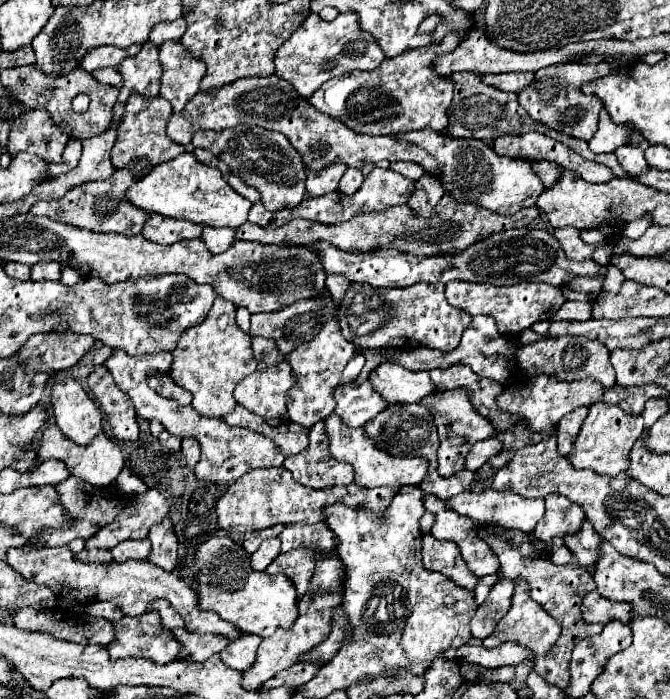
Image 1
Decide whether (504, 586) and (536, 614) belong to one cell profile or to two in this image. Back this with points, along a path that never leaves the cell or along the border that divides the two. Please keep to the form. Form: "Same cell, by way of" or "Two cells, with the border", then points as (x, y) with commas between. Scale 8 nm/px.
Two cells, with the border (483, 639), (493, 634), (501, 618), (509, 611), (514, 592), (514, 581)

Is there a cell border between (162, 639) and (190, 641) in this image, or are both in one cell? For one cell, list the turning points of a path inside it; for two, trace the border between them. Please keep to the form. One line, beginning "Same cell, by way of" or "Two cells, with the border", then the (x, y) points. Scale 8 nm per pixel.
Two cells, with the border (173, 631), (173, 634), (178, 638), (178, 641), (182, 644), (182, 650), (179, 654), (179, 659)

